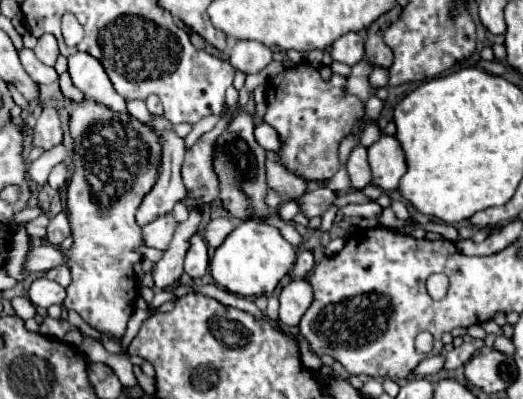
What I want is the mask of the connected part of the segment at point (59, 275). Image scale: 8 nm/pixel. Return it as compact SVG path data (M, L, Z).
M58 266L58 268L52 268L52 270L48 270L46 274L44 274L48 280L54 280L54 282L58 282L60 286L68 286L70 284L70 270L68 270L68 266Z

